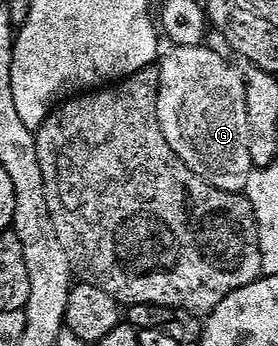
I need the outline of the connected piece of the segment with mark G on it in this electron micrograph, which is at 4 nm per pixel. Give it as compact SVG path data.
M206 44L176 46L170 52L162 55L157 66L161 76L157 120L161 120L161 132L165 132L169 148L213 188L230 194L244 193L255 165L249 152L251 129L242 73Z

